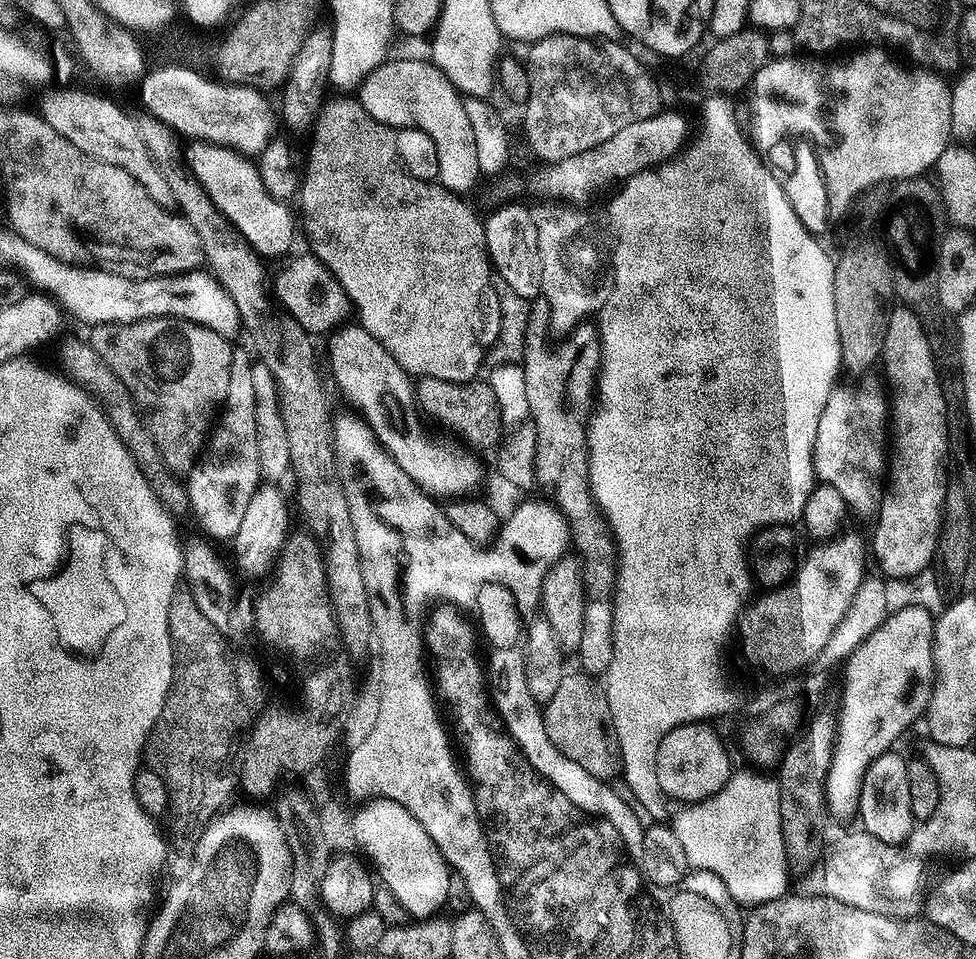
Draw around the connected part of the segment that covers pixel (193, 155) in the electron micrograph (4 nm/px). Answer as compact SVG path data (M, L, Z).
M192 142L187 146L189 148L184 154L182 152L183 163L204 188L217 212L236 229L253 252L261 258L287 257L292 235L298 232L298 224L294 219L293 209L291 212L285 201L279 200L274 194L270 194L270 190L266 190L259 167L235 148L223 148L207 142Z

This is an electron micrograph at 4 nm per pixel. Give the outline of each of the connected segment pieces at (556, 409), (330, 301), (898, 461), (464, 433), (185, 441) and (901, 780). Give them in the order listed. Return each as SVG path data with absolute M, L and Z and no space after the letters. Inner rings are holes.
M542 298L533 300L532 309L530 310L530 322L526 322L526 350L524 351L522 367L526 378L530 422L536 431L536 482L541 489L544 487L545 490L549 492L547 495L550 497L551 503L555 504L563 516L567 518L571 543L574 545L575 551L578 553L582 561L582 566L585 570L584 589L586 590L586 598L588 599L586 602L586 618L582 618L582 642L578 642L578 646L574 650L574 656L577 656L577 658L580 659L580 664L578 664L579 671L587 672L588 675L593 678L600 678L607 673L608 667L610 666L610 658L614 658L614 606L616 605L616 571L618 569L616 535L612 532L612 527L608 524L607 517L605 517L600 508L597 507L595 497L592 496L592 487L588 481L588 434L586 431L586 425L576 424L576 420L564 420L564 412L560 412L560 384L564 384L566 369L563 366L562 361L555 357L552 353L553 345L550 341L548 342L548 332L550 333L551 328L552 318L550 316L550 306Z
M311 254L294 256L287 261L289 264L276 276L275 303L277 300L281 304L279 307L287 315L293 316L308 333L331 333L345 323L346 317L344 315L347 312L349 315L350 305L348 296L345 295L339 282L330 274L328 268L325 267L318 257Z
M907 306L893 307L888 314L882 368L883 364L884 376L888 379L887 391L890 393L890 455L886 460L884 495L880 498L880 510L875 517L876 529L872 532L872 540L870 536L870 552L874 557L874 564L885 572L880 571L887 579L908 579L927 569L936 555L940 523L944 517L944 459L949 459L950 456L950 437L948 407L942 398L934 354L930 354L930 342L922 330L922 322L918 322L916 315Z
M419 377L414 384L414 400L428 416L433 416L444 428L449 428L456 436L465 440L469 449L492 448L502 440L502 425L499 416L498 402L494 391L483 379L477 378L466 384L446 382L442 378Z
M174 316L129 324L98 324L91 332L90 345L93 351L101 356L102 362L122 380L133 396L137 410L148 427L150 437L157 443L166 466L175 474L191 472L210 435L214 417L226 398L233 345L206 326L189 320L178 320Z
M883 752L874 758L874 762L870 762L860 783L858 798L859 827L887 844L905 843L914 827L910 810L910 782L906 779L908 760L900 757L898 752Z

